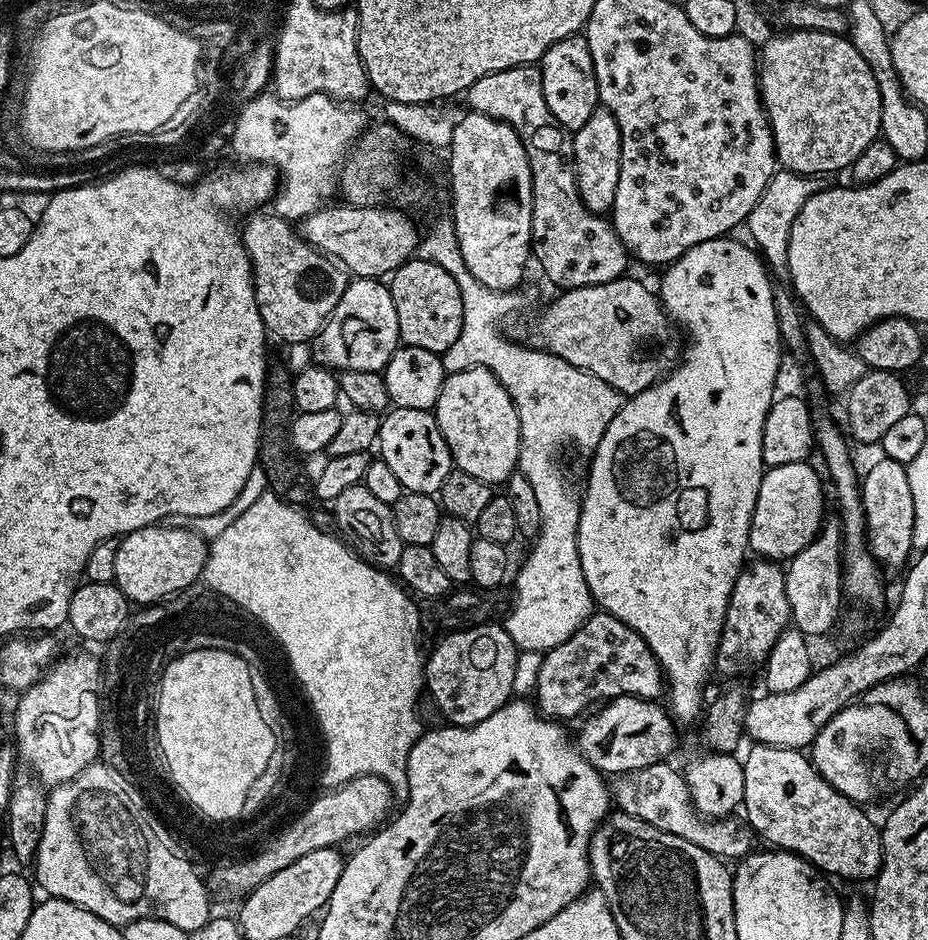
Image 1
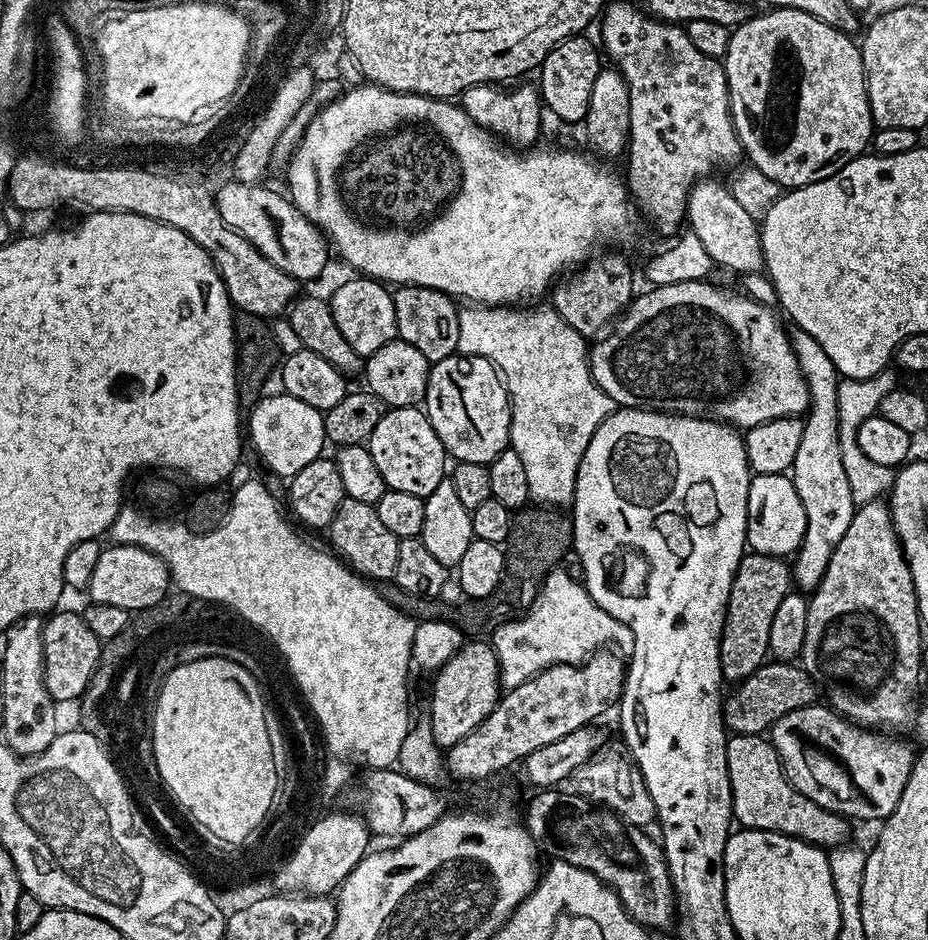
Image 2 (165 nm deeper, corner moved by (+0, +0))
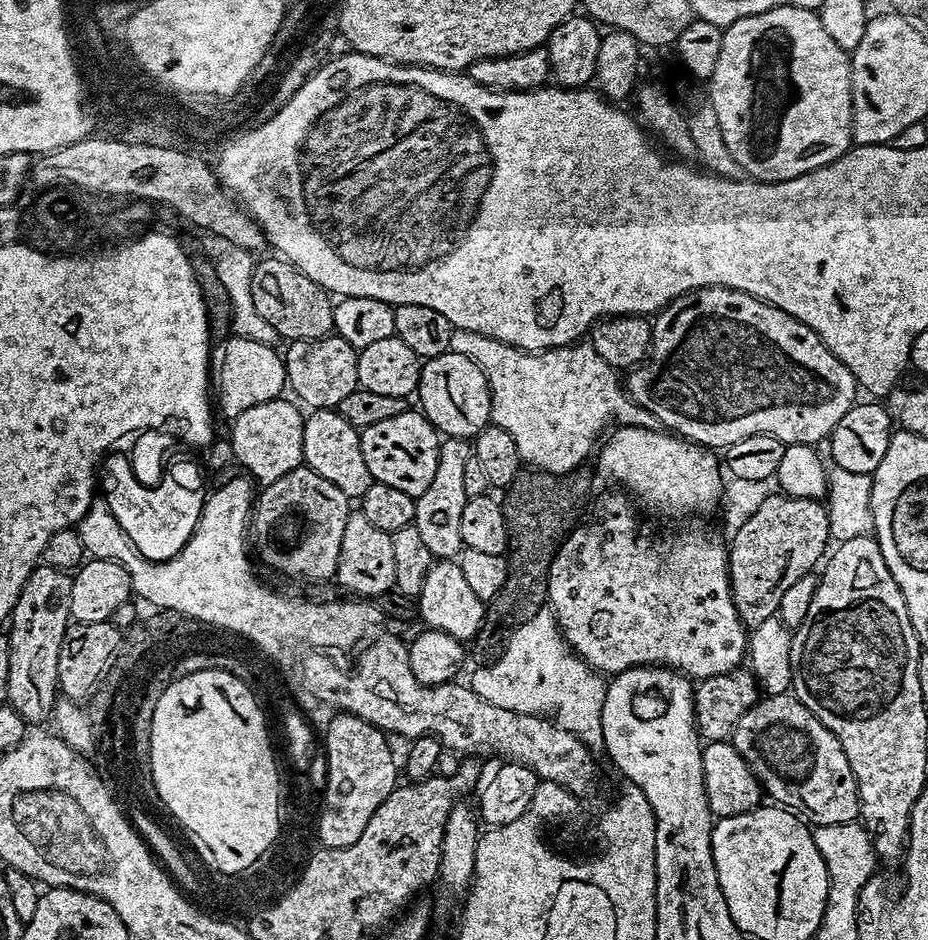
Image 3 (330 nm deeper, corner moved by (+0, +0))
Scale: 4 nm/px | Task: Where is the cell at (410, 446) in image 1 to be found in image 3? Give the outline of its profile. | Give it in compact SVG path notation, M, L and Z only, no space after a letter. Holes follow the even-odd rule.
M409 410L394 414L394 418L386 418L383 422L374 422L374 426L366 426L360 432L360 441L366 466L375 483L394 486L414 497L422 495L426 486L430 486L434 470L438 470L442 436L423 412Z

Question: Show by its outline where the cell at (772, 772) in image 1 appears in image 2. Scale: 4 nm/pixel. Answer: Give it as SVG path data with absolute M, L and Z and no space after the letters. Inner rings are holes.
M729 735L726 746L726 766L730 774L732 815L741 829L757 828L767 832L781 832L825 850L849 843L848 817L839 816L836 812L818 806L818 802L806 798L806 794L802 794L786 779L771 739L763 735Z

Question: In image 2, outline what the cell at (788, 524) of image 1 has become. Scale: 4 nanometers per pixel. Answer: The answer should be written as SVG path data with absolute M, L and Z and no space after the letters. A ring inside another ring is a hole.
M753 475L748 482L748 542L751 551L763 556L791 557L800 548L806 534L806 506L794 490L791 475Z

